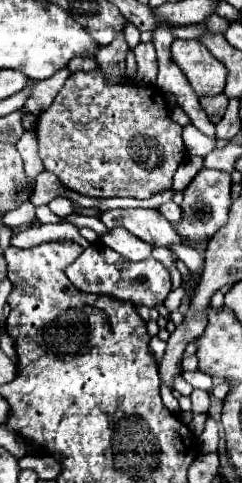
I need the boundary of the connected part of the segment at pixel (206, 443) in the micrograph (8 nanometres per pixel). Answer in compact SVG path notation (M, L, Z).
M208 418L206 420L206 428L204 432L200 434L200 450L202 452L216 452L218 450L218 426L214 422L214 418Z

